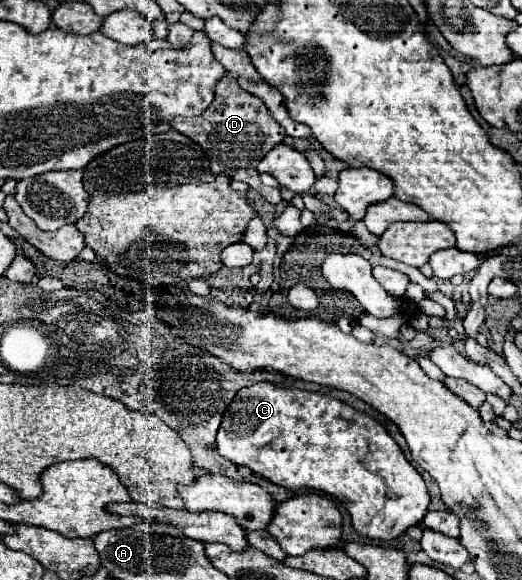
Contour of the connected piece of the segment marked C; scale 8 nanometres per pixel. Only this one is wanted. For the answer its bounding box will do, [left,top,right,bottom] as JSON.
[217,383,427,539]

